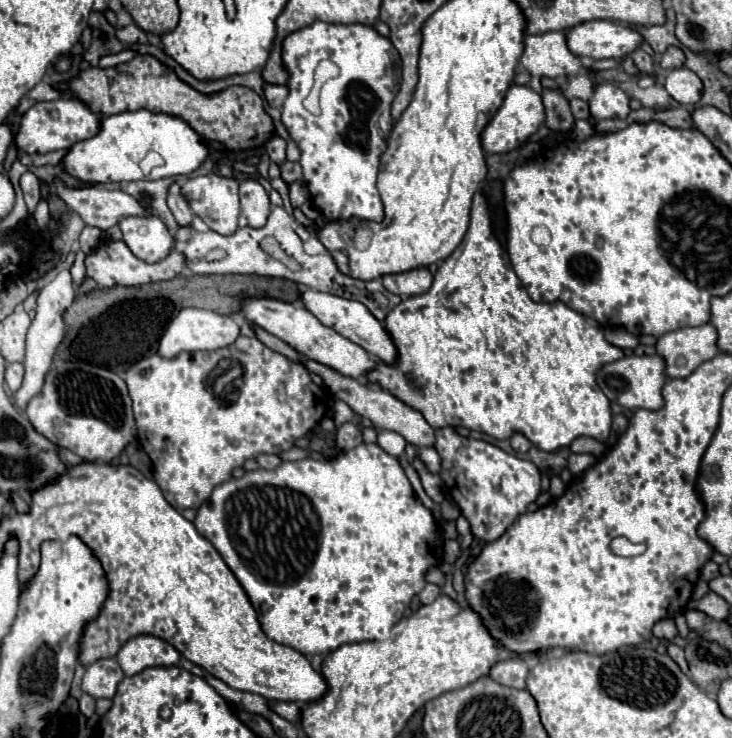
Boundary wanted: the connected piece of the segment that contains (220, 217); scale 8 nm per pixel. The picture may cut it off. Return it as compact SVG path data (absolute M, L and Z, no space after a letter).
M217 174L209 176L193 176L183 182L181 194L187 200L193 214L197 214L211 230L217 234L229 236L237 230L240 215L239 181L234 178L223 178Z

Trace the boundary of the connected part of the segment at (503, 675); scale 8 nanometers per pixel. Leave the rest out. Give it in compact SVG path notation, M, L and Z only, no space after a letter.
M513 658L513 660L503 660L503 662L497 662L493 668L491 668L491 678L503 686L509 686L509 688L519 688L523 690L527 684L525 684L525 678L529 674L529 664L523 660L523 658Z

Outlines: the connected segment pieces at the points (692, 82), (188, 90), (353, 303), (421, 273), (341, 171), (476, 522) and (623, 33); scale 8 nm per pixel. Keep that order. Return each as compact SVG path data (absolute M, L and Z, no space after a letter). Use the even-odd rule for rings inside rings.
M675 68L667 74L665 90L679 102L679 104L697 104L701 98L703 84L699 76L687 68Z
M135 56L131 62L115 68L87 68L83 70L77 78L55 84L61 90L71 88L71 92L89 104L89 108L97 114L111 116L111 114L121 114L129 110L153 110L153 112L167 112L167 114L177 114L179 118L185 118L193 130L197 130L203 138L207 140L217 140L225 144L229 150L247 150L247 148L259 148L263 146L273 134L275 126L271 116L263 108L263 100L257 92L245 86L229 86L221 92L215 94L201 94L183 80L177 78L175 70L165 64L161 64L153 56Z
M305 290L301 294L303 304L307 306L309 312L313 312L321 324L333 328L335 332L339 332L341 336L349 338L351 342L359 344L361 348L365 348L371 356L375 356L379 362L391 366L397 360L397 348L395 342L391 338L391 334L387 332L387 328L367 310L367 306L363 306L357 300L347 300L341 296L333 296L333 294L325 294L325 292L317 292L317 290Z
M415 268L415 270L407 270L407 272L399 272L399 274L387 274L381 280L389 292L399 294L399 296L423 294L433 284L433 276L427 268Z
M315 22L285 38L283 62L291 78L287 82L289 98L285 100L281 118L291 138L301 148L303 180L311 194L311 202L327 220L359 218L381 222L385 214L375 180L379 158L385 152L387 136L393 128L391 102L399 82L399 76L395 74L395 68L399 68L397 50L393 50L389 38L379 36L373 26ZM325 58L335 62L341 74L323 86L323 112L313 116L303 108L303 96L307 96L311 88L309 84L299 82L299 74L313 74L317 64Z
M451 426L437 430L435 450L443 458L441 478L445 490L457 492L457 506L469 520L473 536L485 542L497 540L517 516L527 512L527 506L537 500L541 492L541 470L531 462L503 452L501 448L459 436Z
M591 20L569 30L569 50L577 56L591 56L595 60L619 60L641 48L643 36L629 24L611 20Z

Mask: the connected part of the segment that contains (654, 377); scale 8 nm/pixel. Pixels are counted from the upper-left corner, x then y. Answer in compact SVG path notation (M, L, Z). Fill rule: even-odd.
M651 354L651 356L625 356L617 362L605 364L599 374L597 374L597 384L603 390L603 394L611 400L617 402L623 408L629 410L639 410L639 408L647 408L647 410L659 410L663 406L663 396L661 396L661 388L665 384L667 376L665 376L665 360L659 354Z

